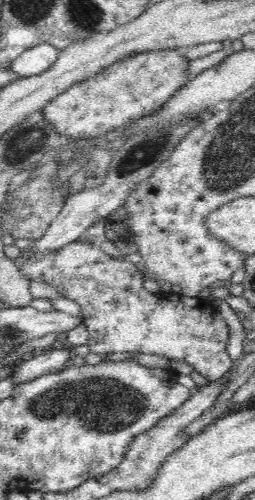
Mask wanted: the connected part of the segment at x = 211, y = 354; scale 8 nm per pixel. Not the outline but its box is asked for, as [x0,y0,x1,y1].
[16,240,234,383]

